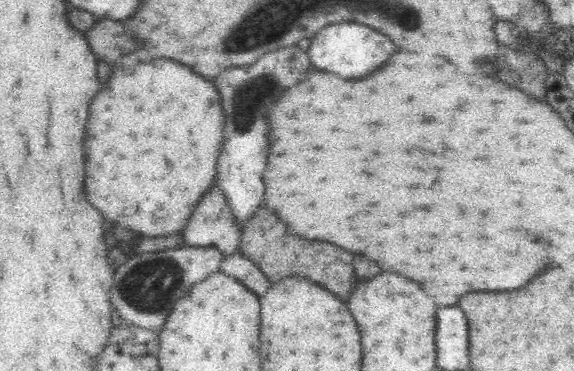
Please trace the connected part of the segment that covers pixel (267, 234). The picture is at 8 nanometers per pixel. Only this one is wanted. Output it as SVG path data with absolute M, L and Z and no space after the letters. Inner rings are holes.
M259 209L257 215L245 224L240 235L239 253L251 260L271 283L277 283L285 277L291 275L301 275L307 277L309 281L315 281L329 289L333 295L339 295L339 299L347 299L351 295L351 289L355 287L355 279L369 279L379 273L377 263L353 255L339 249L337 245L331 243L321 243L321 241L307 241L299 239L297 235L287 235L287 225L283 225L279 219L269 209ZM353 263L355 263L355 273L353 273Z

